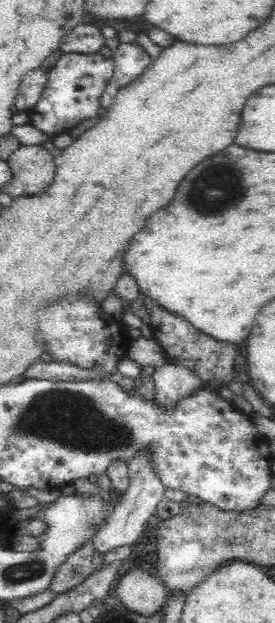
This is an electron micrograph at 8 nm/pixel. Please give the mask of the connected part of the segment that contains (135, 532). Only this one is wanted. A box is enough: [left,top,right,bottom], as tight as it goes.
[92,454,165,555]

